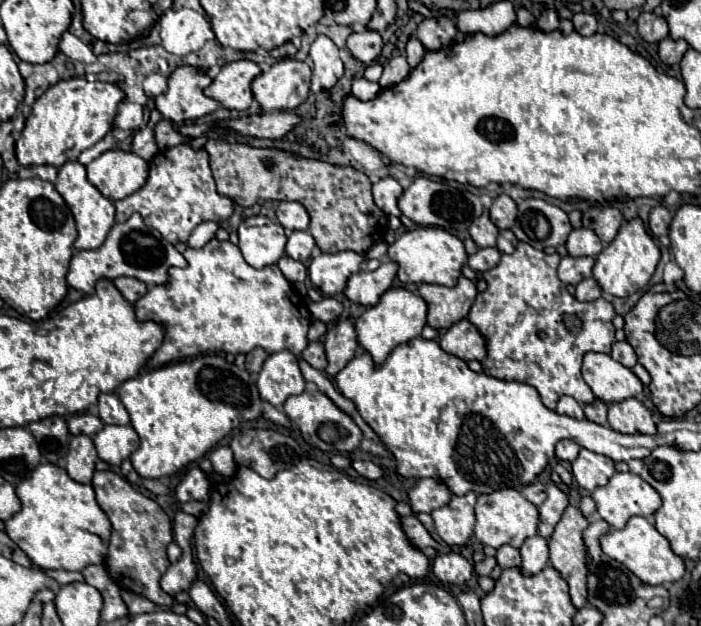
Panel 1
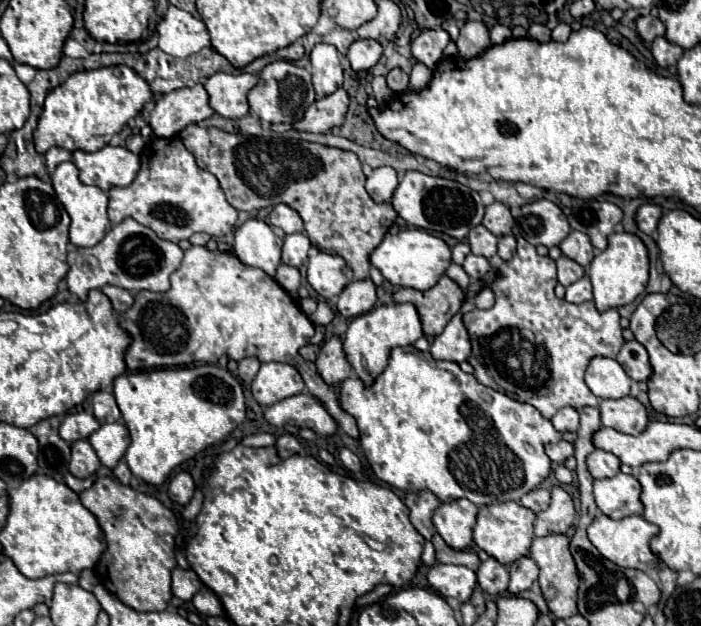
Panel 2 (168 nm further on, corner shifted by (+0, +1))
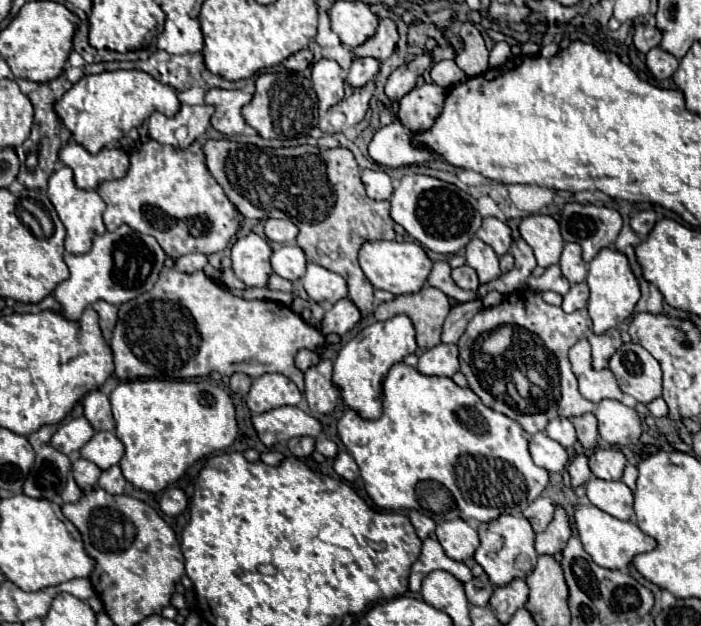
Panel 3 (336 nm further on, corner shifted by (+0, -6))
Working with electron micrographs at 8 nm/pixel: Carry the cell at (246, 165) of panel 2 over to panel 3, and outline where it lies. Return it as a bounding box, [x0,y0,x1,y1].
[202,140,394,318]

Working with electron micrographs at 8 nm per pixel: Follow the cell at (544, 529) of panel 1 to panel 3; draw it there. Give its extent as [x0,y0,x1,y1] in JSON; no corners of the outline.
[536,506,572,556]

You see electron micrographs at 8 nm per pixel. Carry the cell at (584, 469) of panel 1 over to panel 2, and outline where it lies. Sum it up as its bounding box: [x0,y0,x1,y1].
[586,449,620,479]

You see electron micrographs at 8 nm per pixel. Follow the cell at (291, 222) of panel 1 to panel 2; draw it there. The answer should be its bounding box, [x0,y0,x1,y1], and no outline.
[270,205,304,233]

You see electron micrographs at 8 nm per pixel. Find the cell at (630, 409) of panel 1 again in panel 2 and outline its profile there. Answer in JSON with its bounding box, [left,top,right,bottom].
[600,397,648,435]

